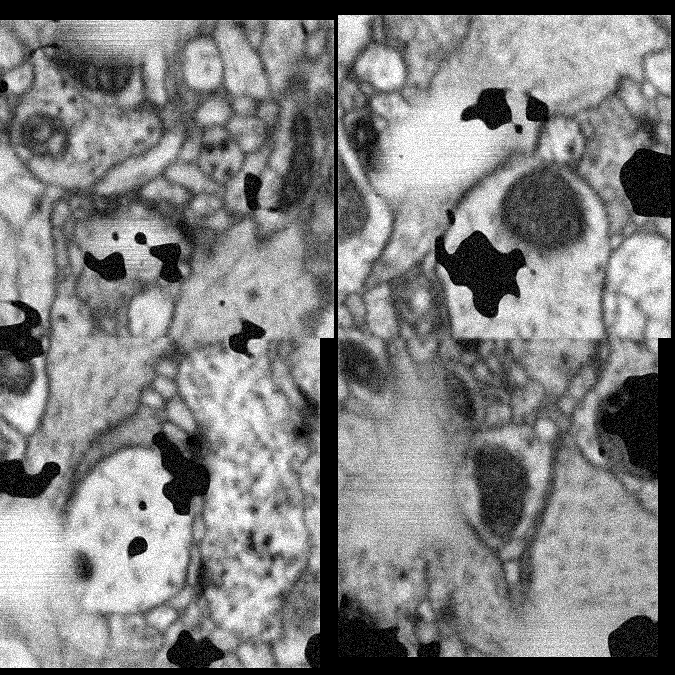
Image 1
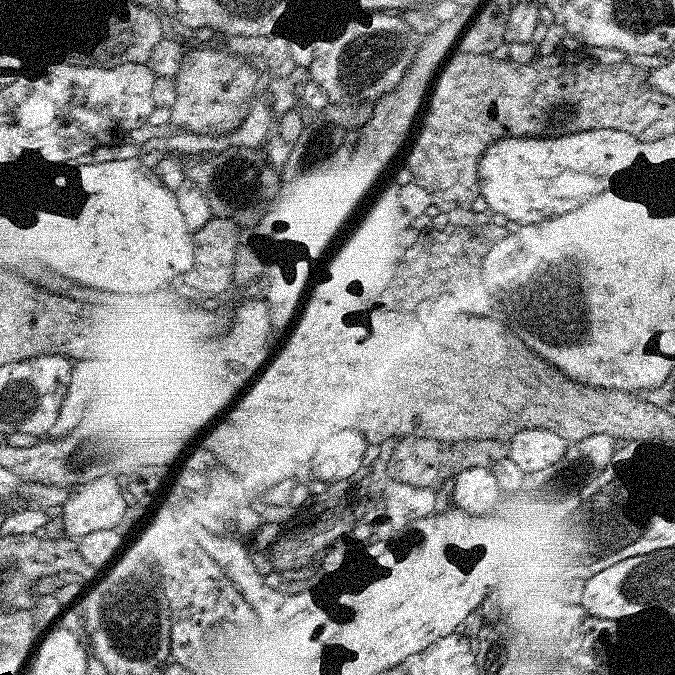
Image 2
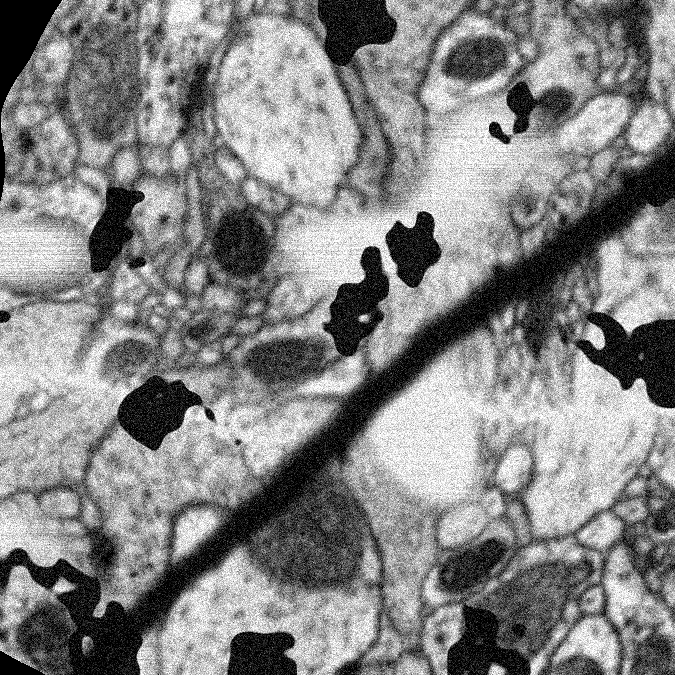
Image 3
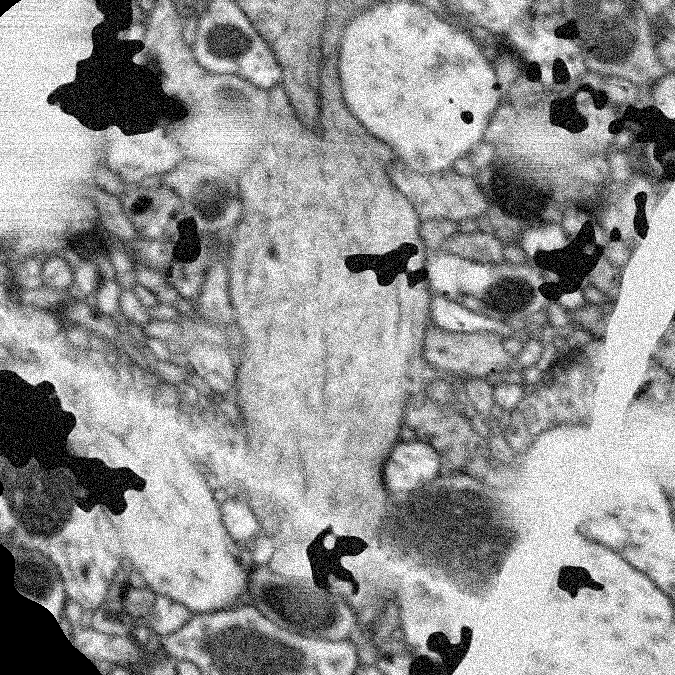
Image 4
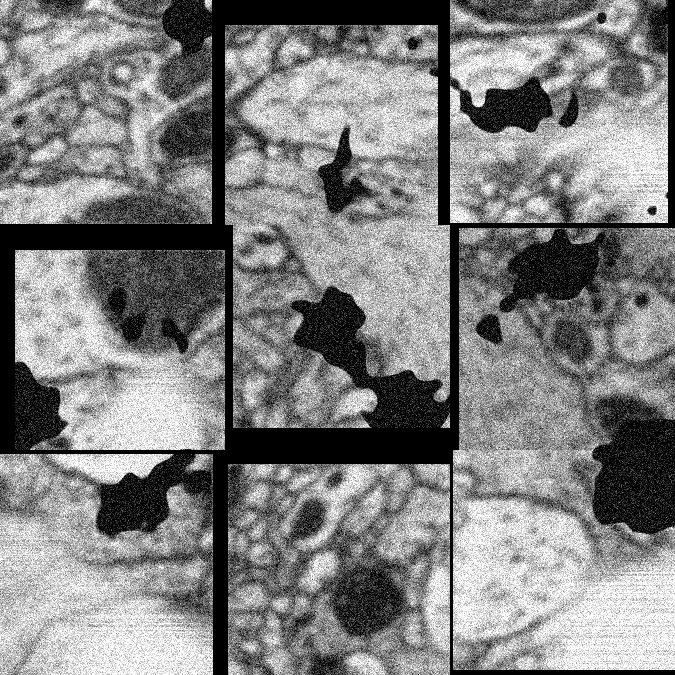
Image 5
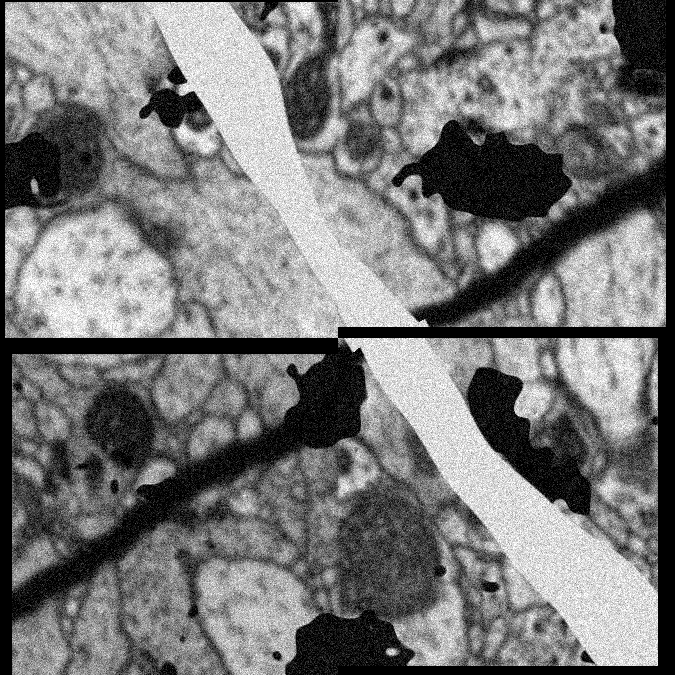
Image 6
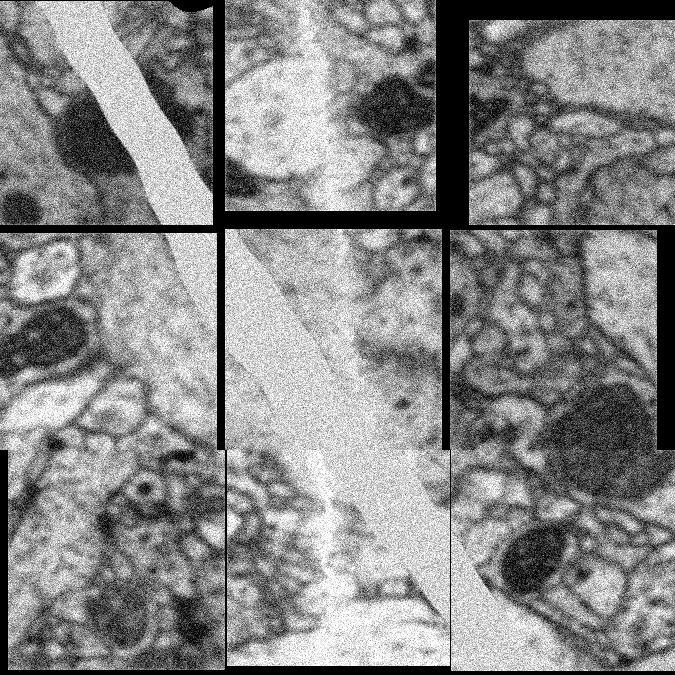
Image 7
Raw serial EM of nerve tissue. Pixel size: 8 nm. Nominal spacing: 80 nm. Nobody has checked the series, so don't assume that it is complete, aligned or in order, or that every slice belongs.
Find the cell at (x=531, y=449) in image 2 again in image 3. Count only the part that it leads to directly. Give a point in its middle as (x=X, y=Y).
(x=458, y=525)

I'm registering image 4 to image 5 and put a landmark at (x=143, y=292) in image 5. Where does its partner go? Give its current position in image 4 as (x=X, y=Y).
(x=478, y=544)

